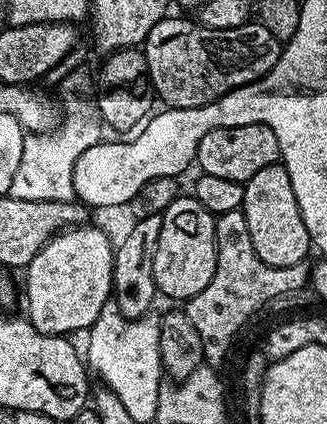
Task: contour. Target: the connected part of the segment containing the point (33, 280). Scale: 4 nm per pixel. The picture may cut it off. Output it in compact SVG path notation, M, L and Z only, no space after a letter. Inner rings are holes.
M77 226L67 229L59 236L52 237L51 242L42 246L38 254L29 262L26 275L28 281L24 284L24 292L28 295L28 312L26 319L34 325L37 332L51 336L73 334L79 328L91 329L92 323L104 305L109 303L112 295L112 257L114 251L113 241L108 241L108 236L100 228Z

